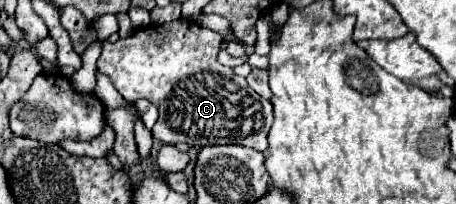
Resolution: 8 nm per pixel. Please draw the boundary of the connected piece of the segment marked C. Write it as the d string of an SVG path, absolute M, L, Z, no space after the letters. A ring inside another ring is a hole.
M178 18L168 24L138 28L114 44L104 40L98 70L110 76L126 100L146 98L158 106L160 118L152 134L164 144L186 142L196 148L208 144L240 144L264 152L268 148L266 136L274 122L272 104L254 92L246 79L234 74L232 68L218 64L216 54L220 44L222 36L218 32ZM214 74L232 80L240 88L224 88L214 80Z

